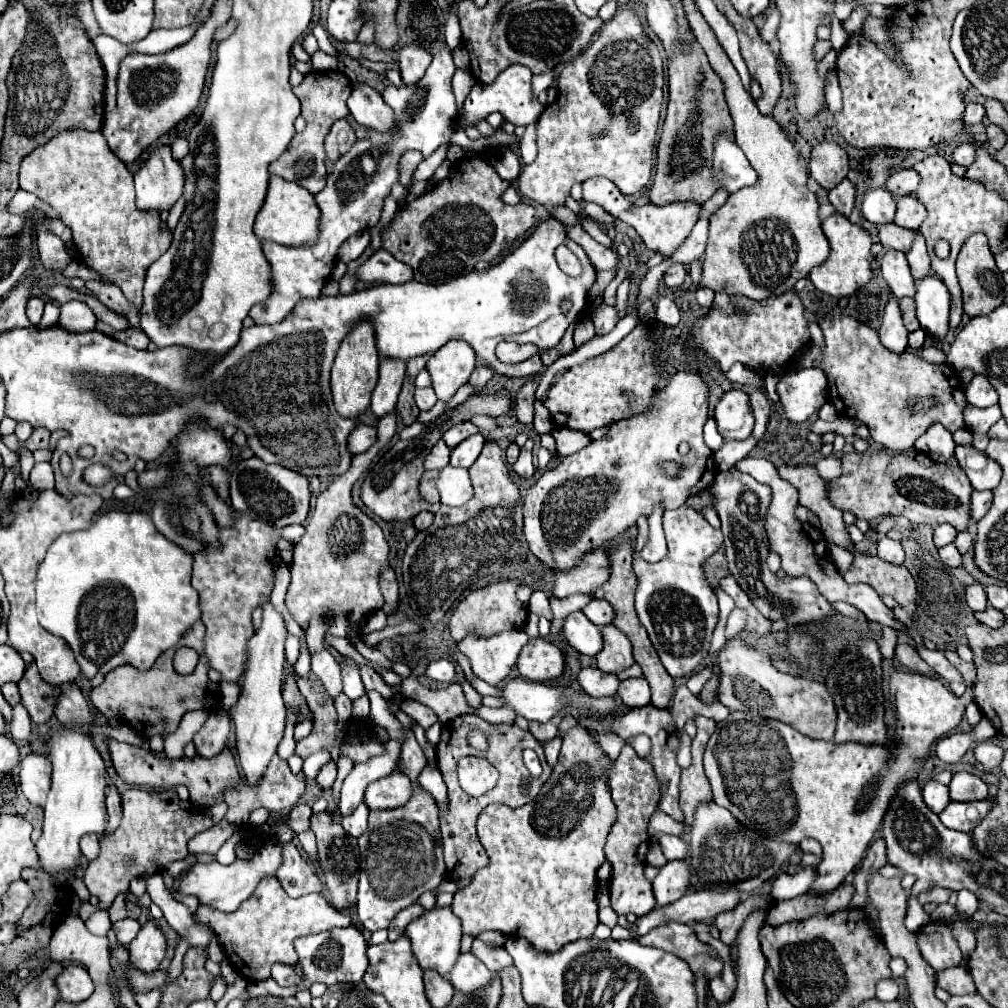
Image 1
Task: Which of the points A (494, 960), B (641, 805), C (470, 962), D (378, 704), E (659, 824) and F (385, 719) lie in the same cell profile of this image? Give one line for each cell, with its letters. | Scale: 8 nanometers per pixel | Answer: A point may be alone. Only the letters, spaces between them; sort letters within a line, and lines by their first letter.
A
B
C
D F
E

